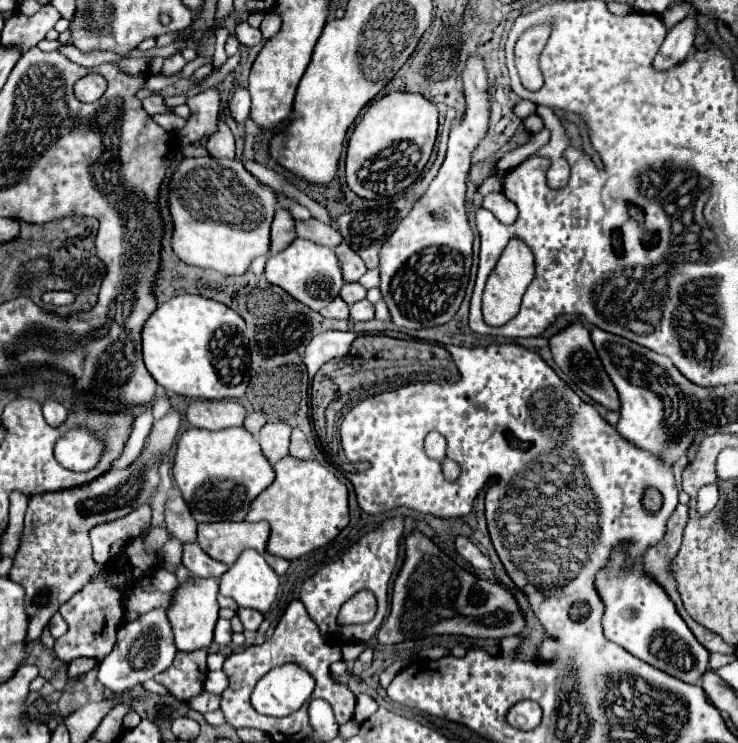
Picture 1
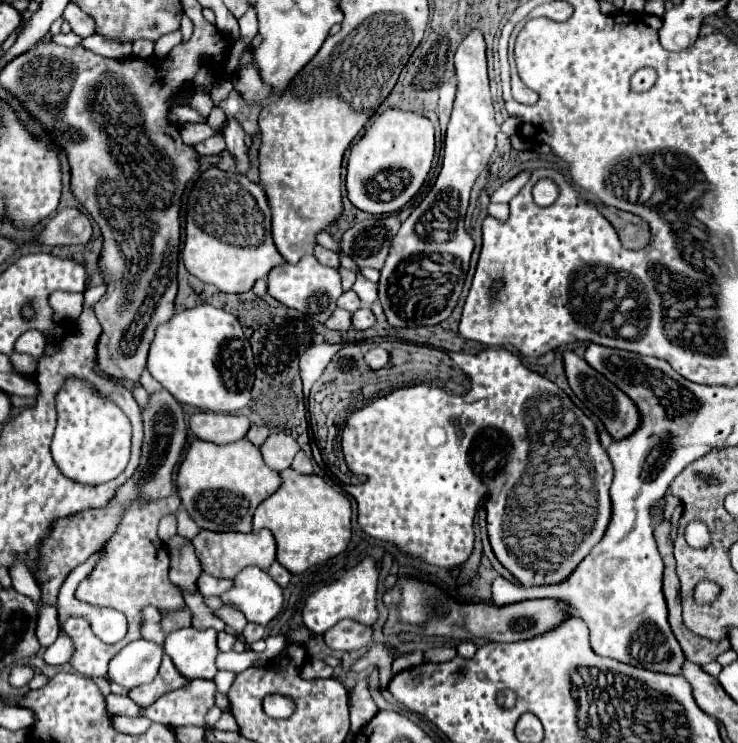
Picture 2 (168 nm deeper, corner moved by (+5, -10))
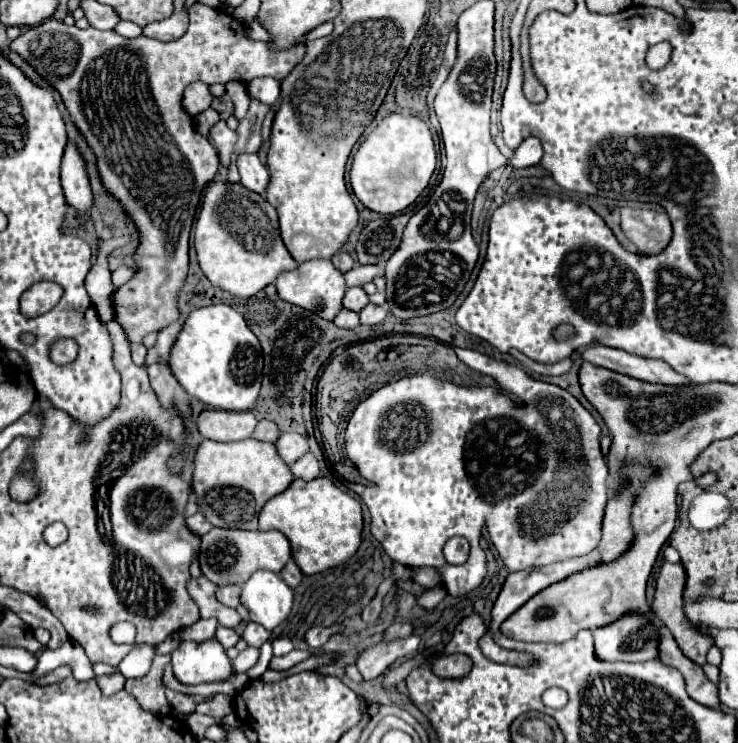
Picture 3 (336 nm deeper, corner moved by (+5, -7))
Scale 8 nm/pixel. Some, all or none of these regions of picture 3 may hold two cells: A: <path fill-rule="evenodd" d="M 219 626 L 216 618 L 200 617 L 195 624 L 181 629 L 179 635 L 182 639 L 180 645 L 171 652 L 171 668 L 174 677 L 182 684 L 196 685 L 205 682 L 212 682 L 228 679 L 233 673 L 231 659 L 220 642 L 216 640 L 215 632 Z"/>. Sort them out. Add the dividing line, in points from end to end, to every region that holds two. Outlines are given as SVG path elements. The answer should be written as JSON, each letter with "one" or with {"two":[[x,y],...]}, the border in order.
{"A":{"two":[[214,637],[203,640],[182,640]]}}

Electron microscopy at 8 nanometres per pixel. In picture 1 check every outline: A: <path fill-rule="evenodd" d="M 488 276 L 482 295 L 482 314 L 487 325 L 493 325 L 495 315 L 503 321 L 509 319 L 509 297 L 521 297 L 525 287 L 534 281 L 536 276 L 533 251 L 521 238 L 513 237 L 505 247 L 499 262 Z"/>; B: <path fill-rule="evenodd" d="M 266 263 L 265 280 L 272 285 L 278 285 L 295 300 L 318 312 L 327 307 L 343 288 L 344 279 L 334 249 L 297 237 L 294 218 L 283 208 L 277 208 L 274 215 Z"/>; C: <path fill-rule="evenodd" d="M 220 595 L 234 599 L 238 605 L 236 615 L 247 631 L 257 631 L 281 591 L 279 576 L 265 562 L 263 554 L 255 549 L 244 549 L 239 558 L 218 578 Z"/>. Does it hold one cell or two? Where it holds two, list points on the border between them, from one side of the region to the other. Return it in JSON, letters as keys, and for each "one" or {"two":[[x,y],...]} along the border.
{"A":"one","B":{"two":[[297,237],[279,252],[269,255]]},"C":{"two":[[238,608],[254,608],[265,615]]}}

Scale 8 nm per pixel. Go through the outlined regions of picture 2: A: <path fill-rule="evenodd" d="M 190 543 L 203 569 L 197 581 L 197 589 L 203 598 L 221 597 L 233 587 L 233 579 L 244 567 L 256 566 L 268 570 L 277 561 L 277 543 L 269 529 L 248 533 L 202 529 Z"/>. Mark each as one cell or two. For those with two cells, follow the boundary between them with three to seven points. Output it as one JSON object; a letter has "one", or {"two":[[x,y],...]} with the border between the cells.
{"A":{"two":[[203,572],[216,578],[232,580]]}}

